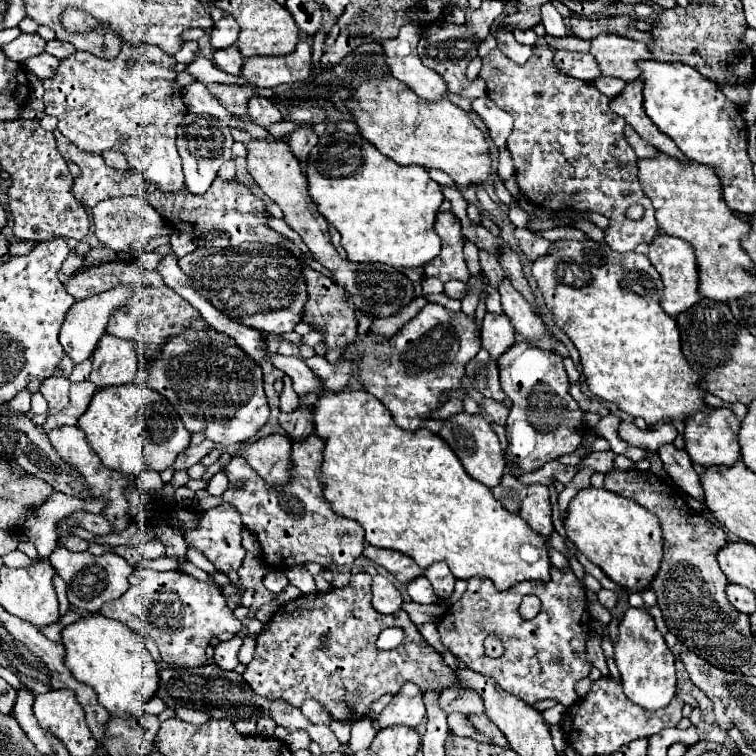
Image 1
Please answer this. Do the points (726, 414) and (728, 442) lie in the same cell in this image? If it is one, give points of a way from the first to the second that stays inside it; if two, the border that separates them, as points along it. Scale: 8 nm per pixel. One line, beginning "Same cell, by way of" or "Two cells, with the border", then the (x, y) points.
Same cell, by way of (718, 425)

